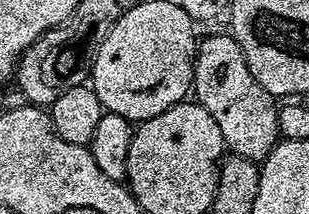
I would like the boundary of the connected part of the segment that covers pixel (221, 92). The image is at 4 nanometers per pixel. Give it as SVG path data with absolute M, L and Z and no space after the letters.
M207 36L198 41L193 96L213 114L213 122L221 129L221 138L230 155L262 162L279 143L279 104L276 97L270 96L261 82L249 74L245 54L234 36Z

